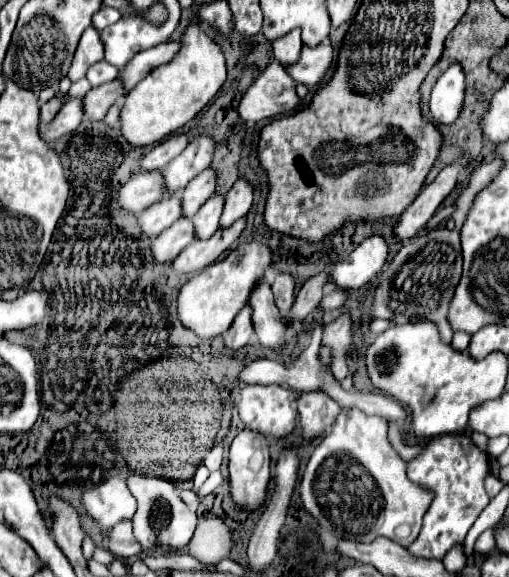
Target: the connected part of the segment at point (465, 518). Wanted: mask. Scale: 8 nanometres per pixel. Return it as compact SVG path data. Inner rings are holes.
M445 434L433 438L427 448L409 462L407 474L413 482L433 492L433 502L423 516L423 528L415 542L407 546L409 554L415 558L427 560L443 560L443 556L453 548L463 544L469 528L489 504L489 496L483 488L483 480L489 472L487 454L479 452L471 442L469 434ZM459 496L469 496L469 504L465 504Z

